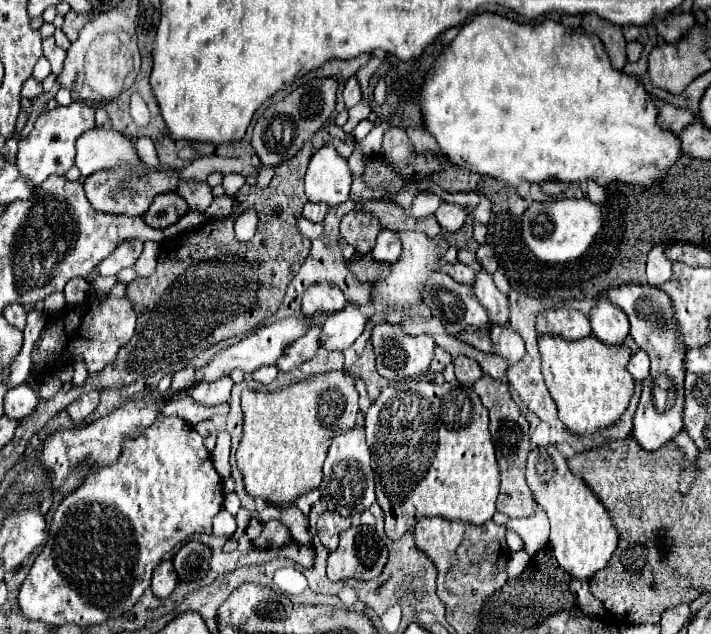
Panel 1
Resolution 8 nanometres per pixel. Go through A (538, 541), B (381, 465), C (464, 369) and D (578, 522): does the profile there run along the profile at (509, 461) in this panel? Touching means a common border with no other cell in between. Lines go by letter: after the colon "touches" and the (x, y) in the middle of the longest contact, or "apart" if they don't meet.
A: touches (525, 518)
B: touches (492, 443)
C: touches (477, 380)
D: touches (525, 478)

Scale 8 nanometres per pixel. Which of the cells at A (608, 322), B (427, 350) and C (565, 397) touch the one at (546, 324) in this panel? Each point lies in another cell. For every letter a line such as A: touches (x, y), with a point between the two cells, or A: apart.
A: touches (591, 326)
B: apart
C: touches (564, 338)

